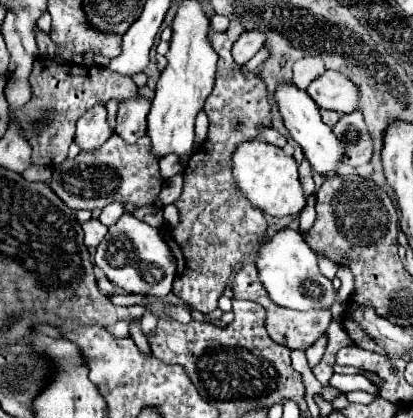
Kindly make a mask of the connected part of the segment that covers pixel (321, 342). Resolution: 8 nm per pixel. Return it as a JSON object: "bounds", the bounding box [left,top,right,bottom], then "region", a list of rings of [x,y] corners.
{"bounds":[305,333,327,367],"region":[[[323,333],[307,351],[305,351],[305,355],[307,355],[307,361],[309,361],[309,367],[313,367],[315,363],[319,363],[321,361],[321,357],[323,357],[323,353],[325,353],[325,349],[327,349],[327,335]]]}

